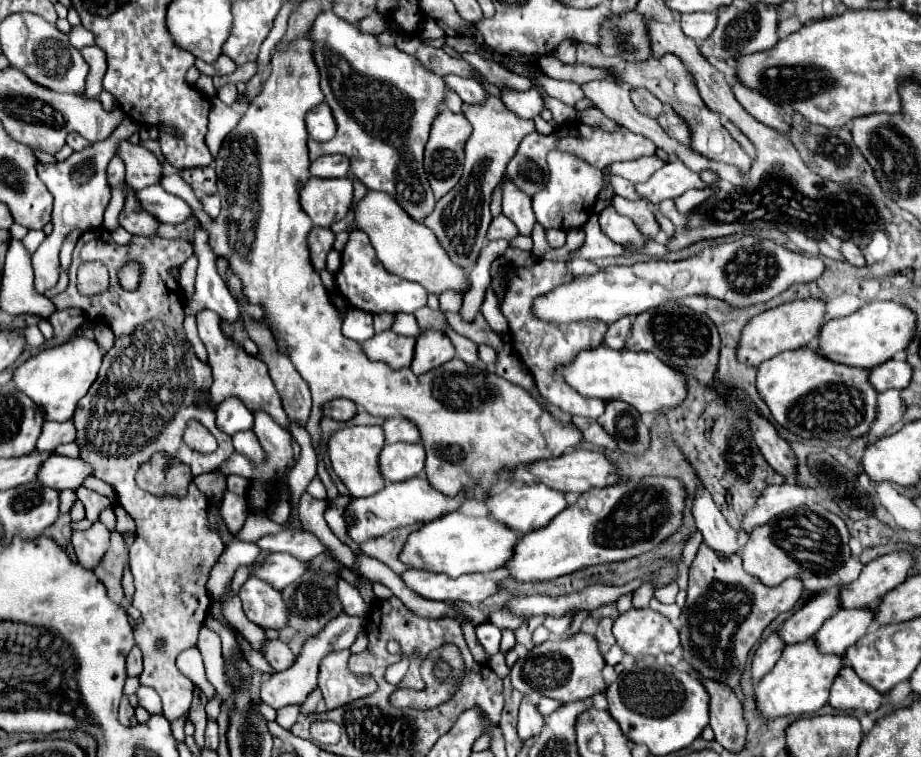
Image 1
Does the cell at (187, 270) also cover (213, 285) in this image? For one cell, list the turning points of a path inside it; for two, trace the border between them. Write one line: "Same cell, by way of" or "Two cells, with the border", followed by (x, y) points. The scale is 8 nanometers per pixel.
Two cells, with the border (184, 298), (190, 298), (194, 295), (194, 293), (196, 293), (196, 275), (198, 270), (198, 259), (196, 259), (196, 255), (194, 255), (193, 253)

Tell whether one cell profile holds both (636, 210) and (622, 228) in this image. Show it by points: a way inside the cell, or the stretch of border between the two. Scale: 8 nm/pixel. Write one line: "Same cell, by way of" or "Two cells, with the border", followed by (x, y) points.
Two cells, with the border (612, 206), (620, 215), (629, 217), (629, 220), (632, 220), (632, 223), (638, 228), (638, 231), (644, 237), (647, 237), (647, 240)

